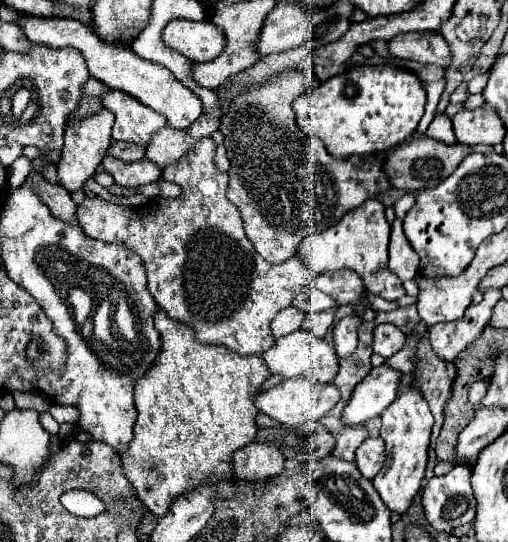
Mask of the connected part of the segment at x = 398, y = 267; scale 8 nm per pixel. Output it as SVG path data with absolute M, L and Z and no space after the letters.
M395 219L391 227L388 248L388 269L398 275L400 281L414 279L418 275L418 255L412 251L403 231L403 221Z

